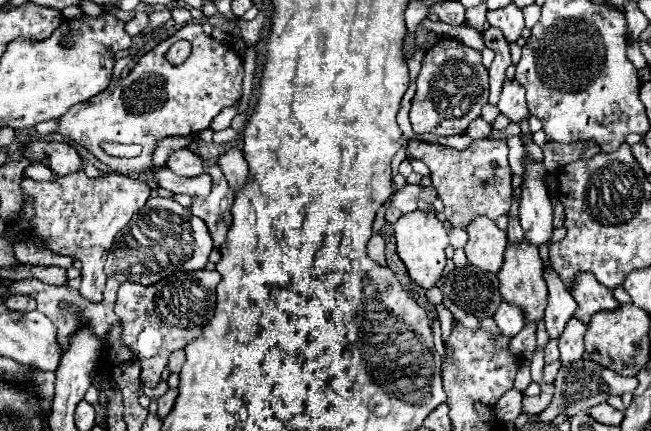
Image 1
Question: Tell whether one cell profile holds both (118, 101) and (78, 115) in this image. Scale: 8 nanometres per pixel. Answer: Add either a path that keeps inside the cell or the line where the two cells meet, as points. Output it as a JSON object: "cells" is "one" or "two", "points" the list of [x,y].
{"cells":"one","points":[[98,111]]}

